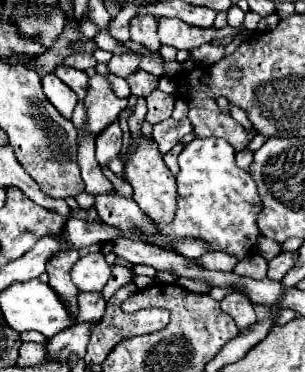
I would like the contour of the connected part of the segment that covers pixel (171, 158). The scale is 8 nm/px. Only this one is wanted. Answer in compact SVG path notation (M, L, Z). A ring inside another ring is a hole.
M175 144L163 158L165 158L165 164L169 166L169 170L173 172L173 174L177 174L177 156L179 156L179 152L185 148L185 144Z

